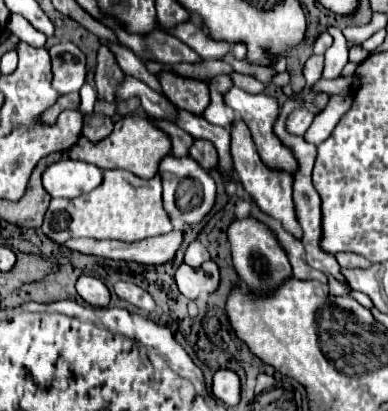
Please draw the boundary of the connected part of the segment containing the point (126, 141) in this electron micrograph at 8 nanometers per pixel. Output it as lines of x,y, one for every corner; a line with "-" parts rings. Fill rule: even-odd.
129,114
129,116
123,116
121,120
117,120
113,132
107,138
99,140
99,142
91,142
89,138
81,136
77,140
77,144
69,150
69,156
85,160
85,162
93,162
101,170
125,168
125,170
133,172
135,176
153,178
157,174
159,160
169,152
171,152
171,140
163,130
155,128
147,118

